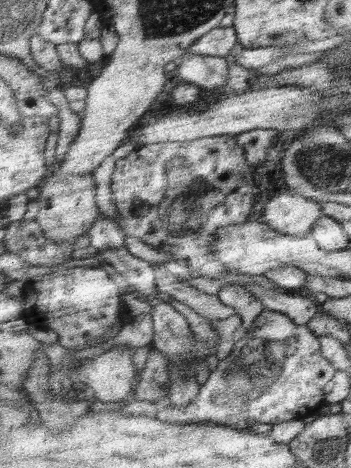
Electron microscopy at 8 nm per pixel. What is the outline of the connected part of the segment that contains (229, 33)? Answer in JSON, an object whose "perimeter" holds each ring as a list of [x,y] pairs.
{"perimeter":[[[234,25],[217,27],[190,47],[190,52],[198,55],[215,55],[226,58],[238,44],[239,37]]]}

